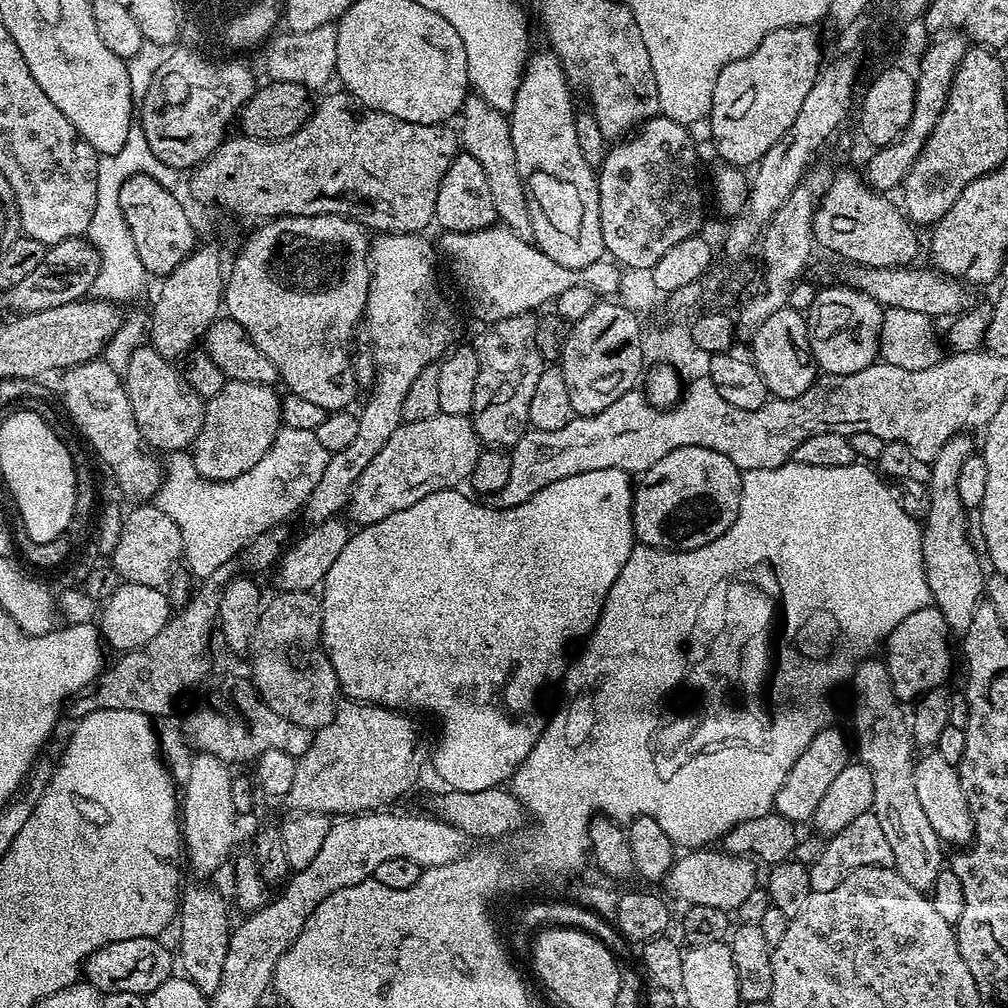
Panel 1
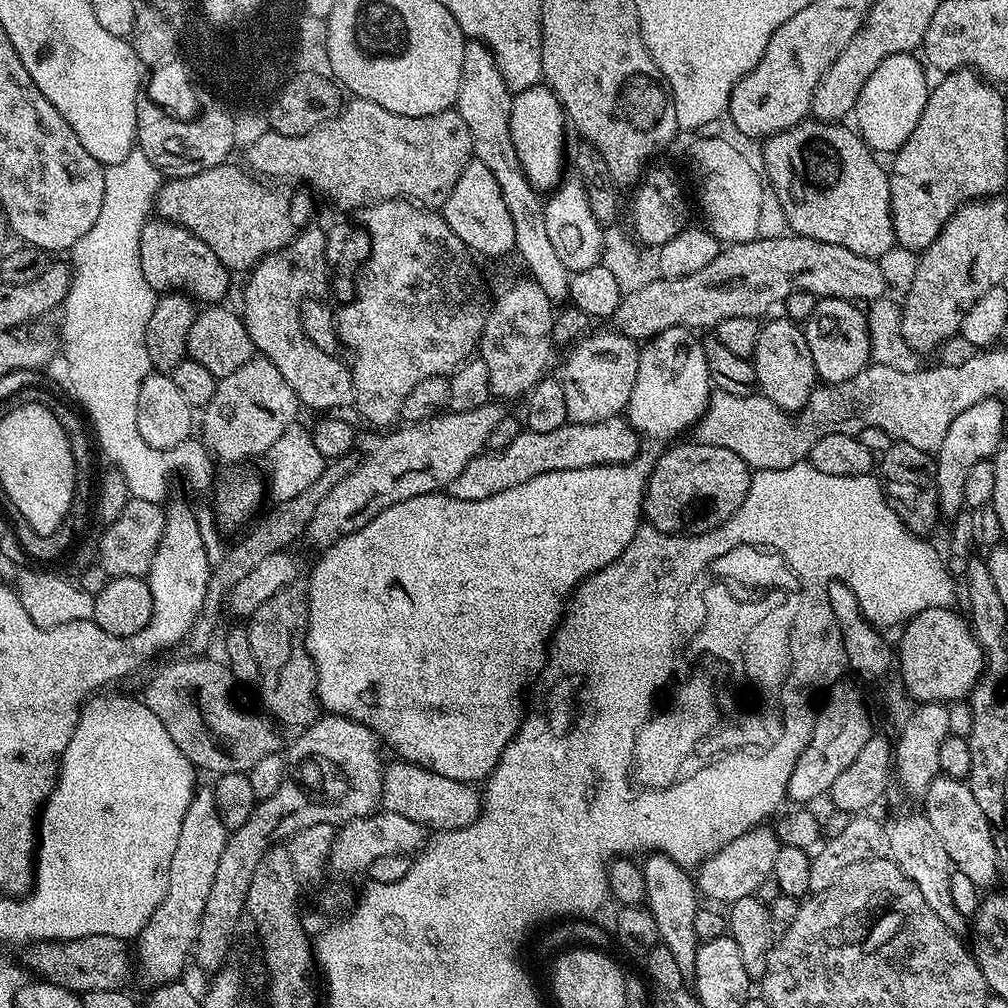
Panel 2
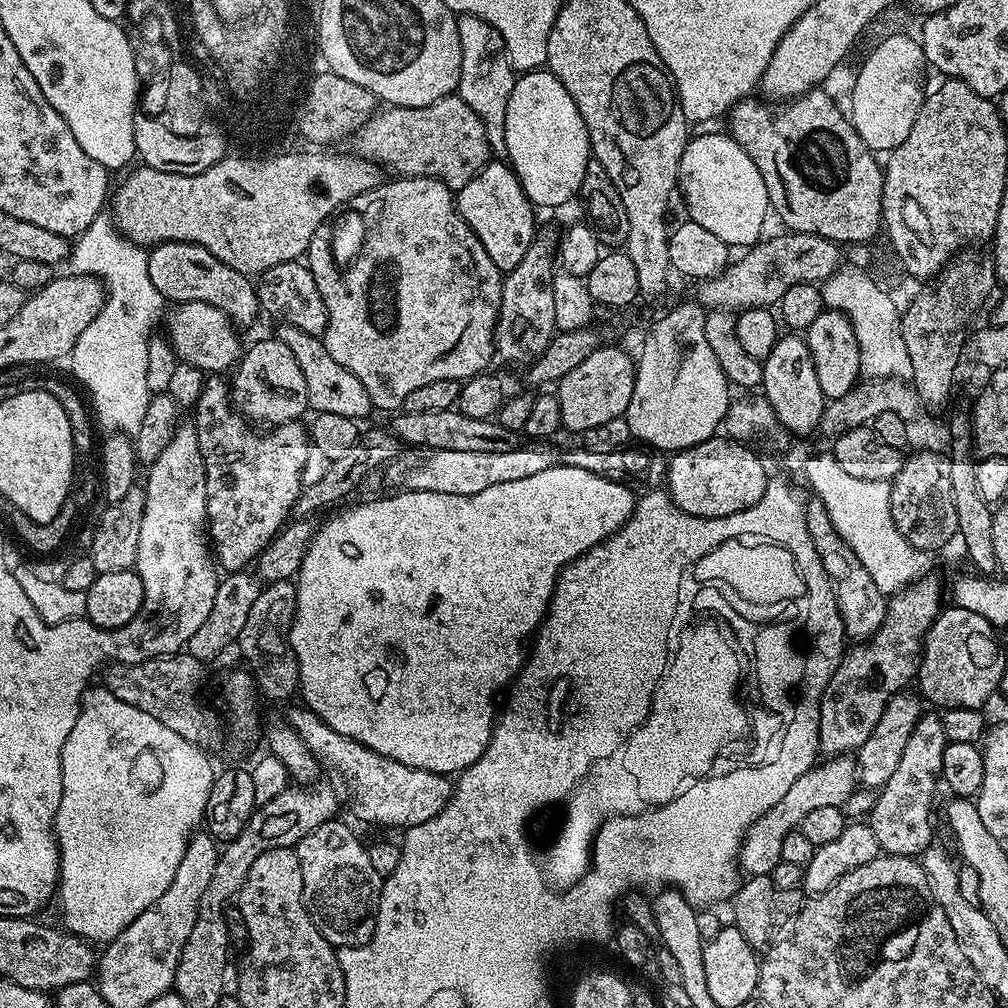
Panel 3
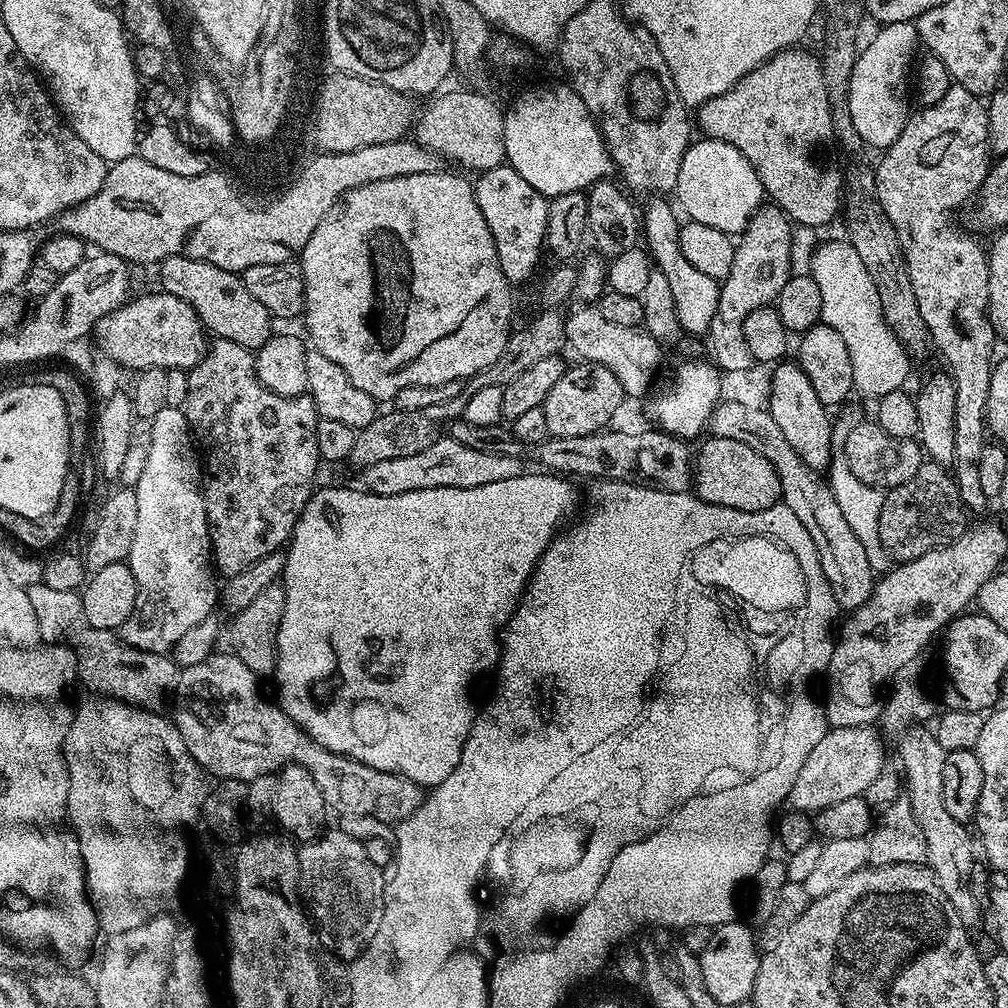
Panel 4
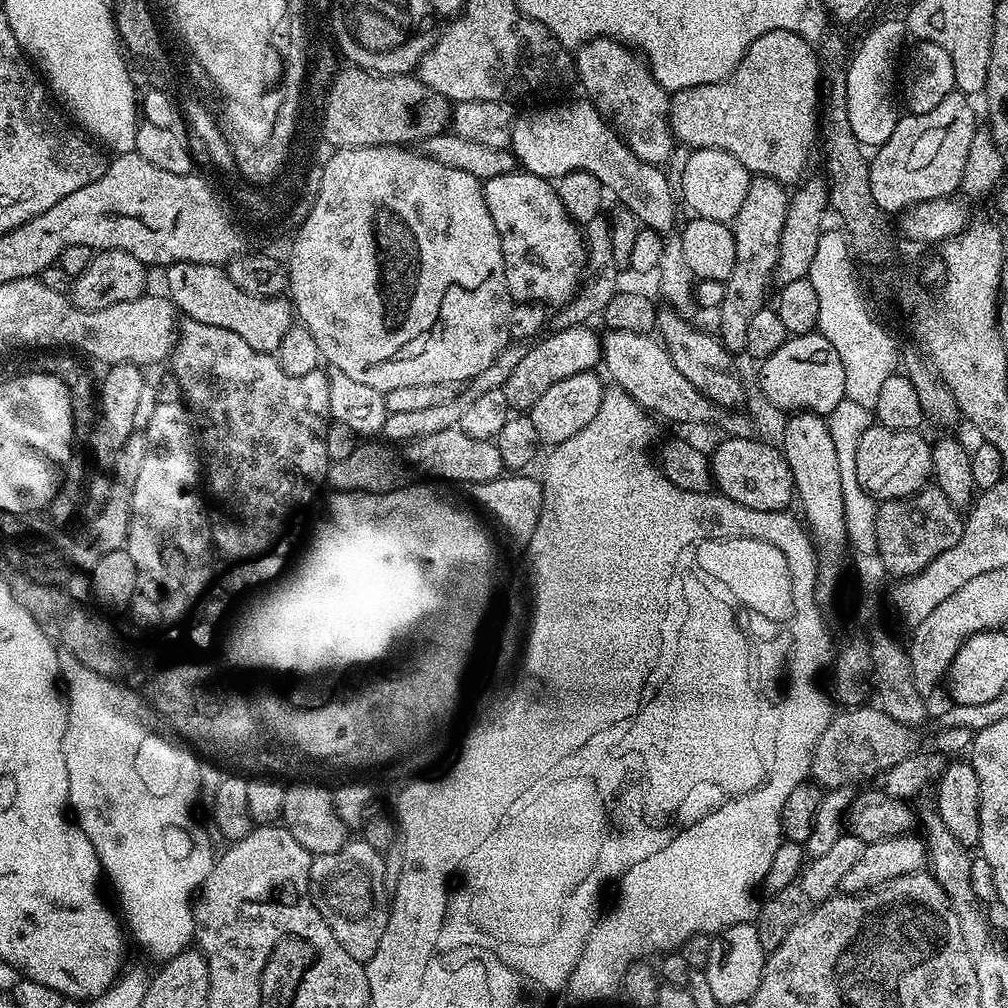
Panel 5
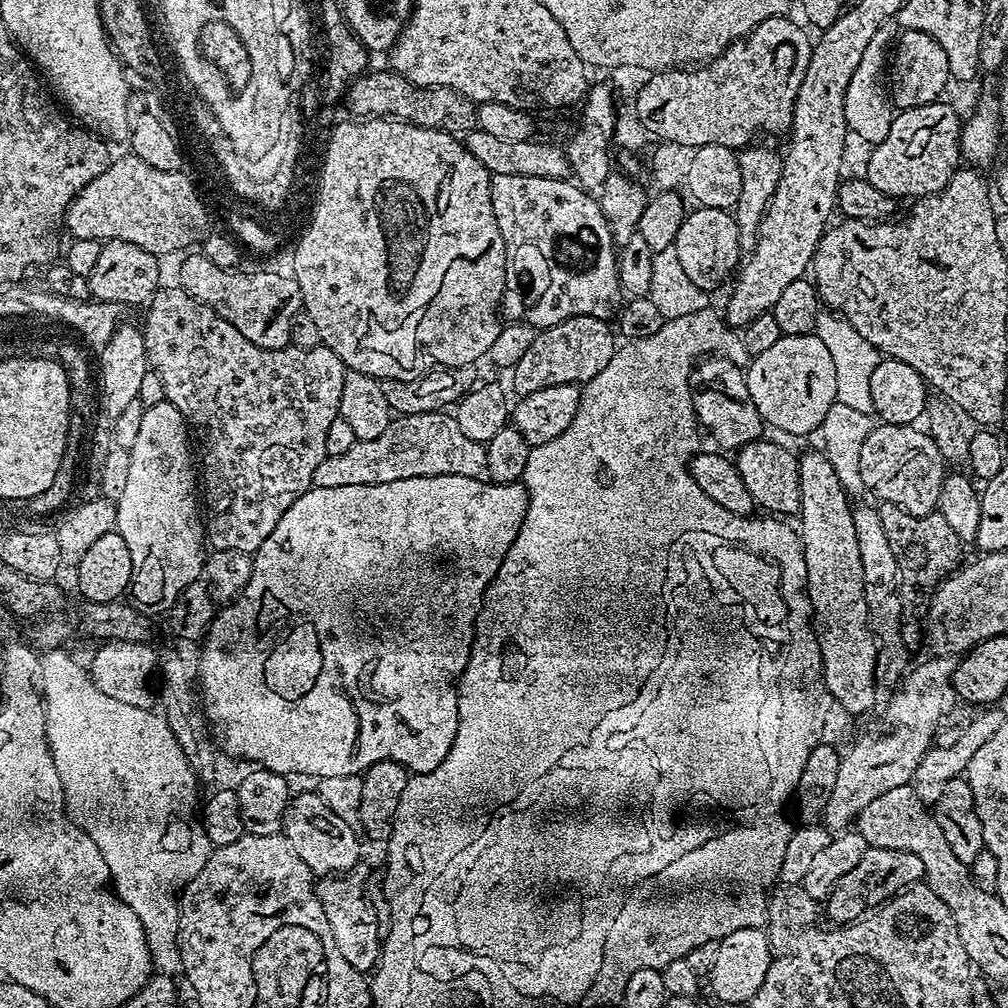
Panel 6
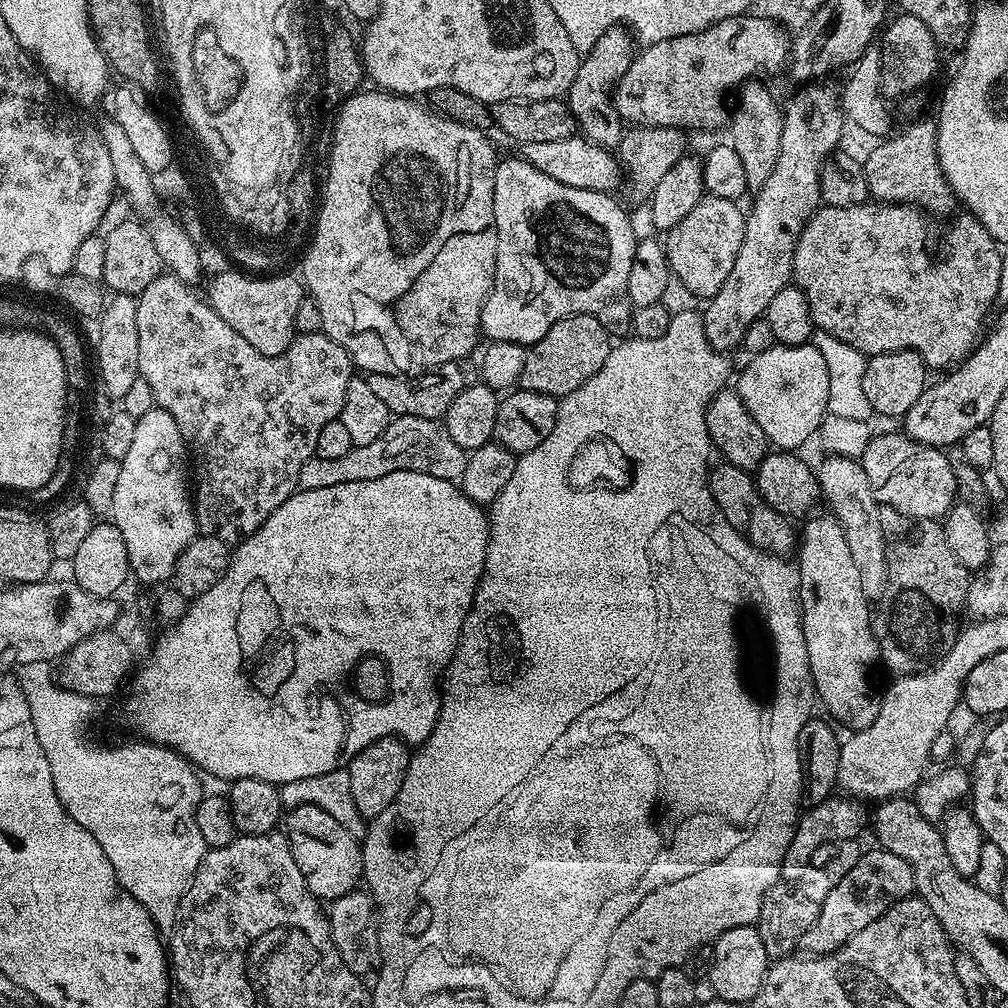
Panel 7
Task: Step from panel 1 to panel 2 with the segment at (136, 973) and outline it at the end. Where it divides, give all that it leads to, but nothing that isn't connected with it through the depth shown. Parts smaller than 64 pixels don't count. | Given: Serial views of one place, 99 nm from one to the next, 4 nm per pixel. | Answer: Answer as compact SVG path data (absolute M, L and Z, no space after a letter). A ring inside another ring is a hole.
M87 935L86 938L74 937L65 940L39 941L32 949L32 966L49 984L62 986L71 992L111 992L124 986L124 982L132 967L131 953L126 950L127 943L112 935Z

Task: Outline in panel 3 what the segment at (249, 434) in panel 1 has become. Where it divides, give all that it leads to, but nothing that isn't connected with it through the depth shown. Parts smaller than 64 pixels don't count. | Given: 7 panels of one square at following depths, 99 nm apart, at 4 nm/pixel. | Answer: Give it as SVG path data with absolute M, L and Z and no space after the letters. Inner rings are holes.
M272 336L266 340L254 343L243 351L234 378L230 382L230 399L244 418L251 423L275 426L293 423L304 412L307 413L308 395L306 394L306 378L302 375L302 368L297 358L279 338Z

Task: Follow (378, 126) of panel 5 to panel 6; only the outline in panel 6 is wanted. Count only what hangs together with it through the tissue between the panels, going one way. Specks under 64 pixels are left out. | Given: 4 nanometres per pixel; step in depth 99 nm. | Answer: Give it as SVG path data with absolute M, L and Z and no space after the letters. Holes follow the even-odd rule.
M372 70L357 77L347 89L346 105L355 117L361 117L365 112L378 112L383 118L404 120L414 126L453 134L467 134L477 131L478 128L477 105L473 101L458 94L453 88L418 86L391 70L385 72Z

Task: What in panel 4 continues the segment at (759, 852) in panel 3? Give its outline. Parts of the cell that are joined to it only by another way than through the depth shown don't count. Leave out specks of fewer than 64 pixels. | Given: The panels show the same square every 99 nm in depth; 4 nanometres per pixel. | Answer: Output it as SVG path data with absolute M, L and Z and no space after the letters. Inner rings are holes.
M872 726L829 730L822 742L818 742L818 746L810 750L810 758L806 758L806 763L802 765L787 803L797 812L815 814L832 803L863 796L870 782L885 771L883 742L885 743L881 733Z

